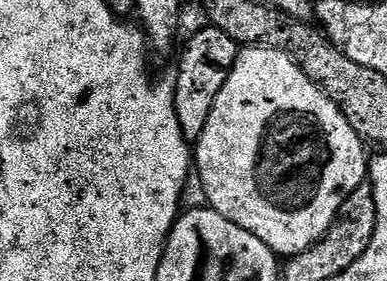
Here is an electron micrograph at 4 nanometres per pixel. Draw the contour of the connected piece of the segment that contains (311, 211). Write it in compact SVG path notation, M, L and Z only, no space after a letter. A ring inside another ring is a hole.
M246 47L212 103L212 115L192 153L196 173L207 192L206 204L224 219L244 227L279 258L308 251L334 226L343 203L368 177L368 149L352 131L348 119L319 85L312 83L288 55Z

